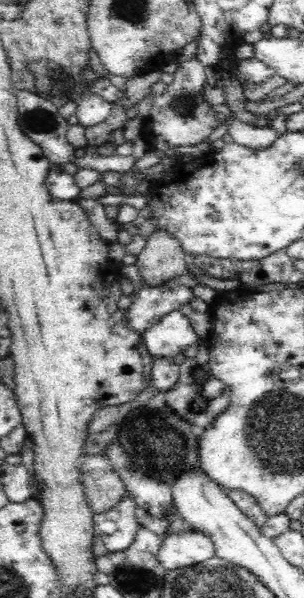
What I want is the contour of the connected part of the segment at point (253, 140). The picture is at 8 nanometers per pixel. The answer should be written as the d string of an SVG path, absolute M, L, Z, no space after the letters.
M235 117L228 129L227 138L243 147L261 150L269 148L281 134L271 129L270 126L257 128L257 126L241 122L239 117Z

